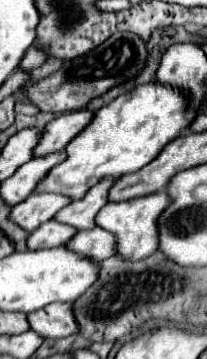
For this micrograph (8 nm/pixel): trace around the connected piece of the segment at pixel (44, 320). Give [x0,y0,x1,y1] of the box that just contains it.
[27,304,77,338]

